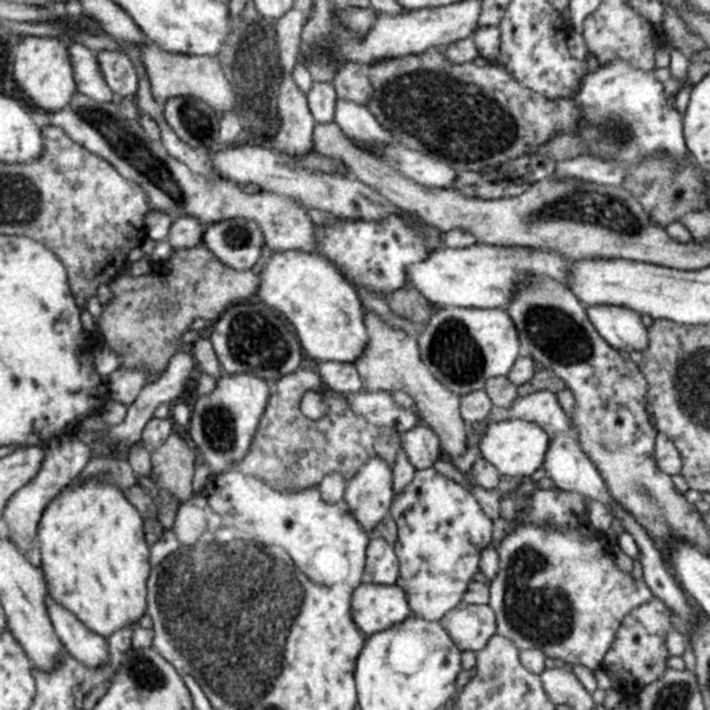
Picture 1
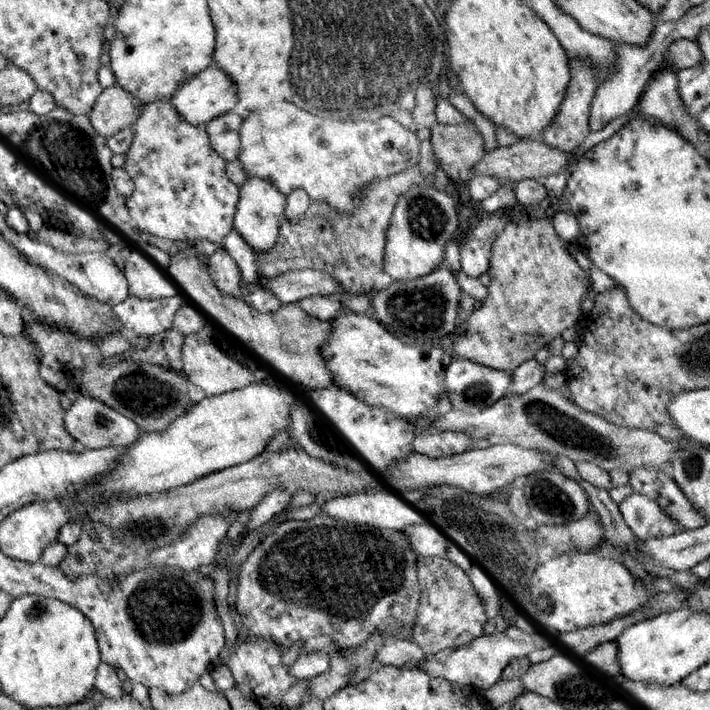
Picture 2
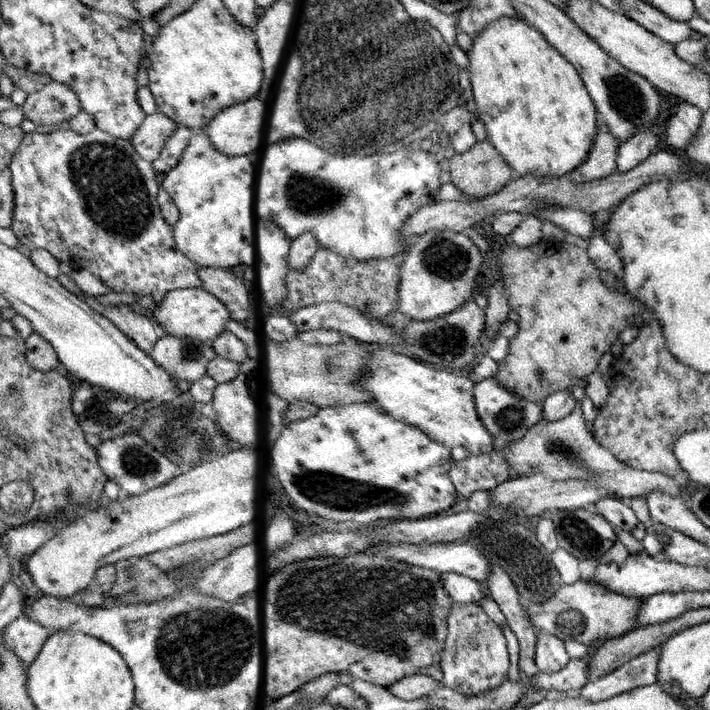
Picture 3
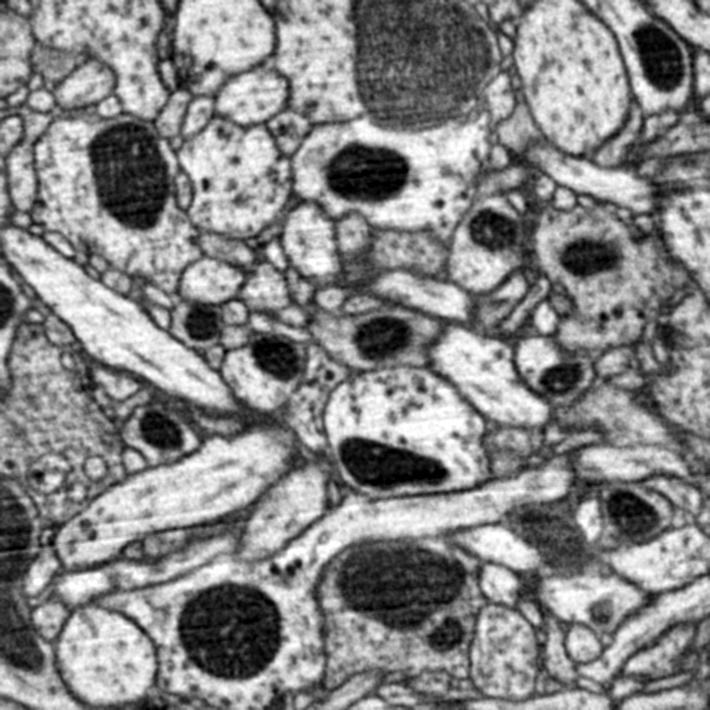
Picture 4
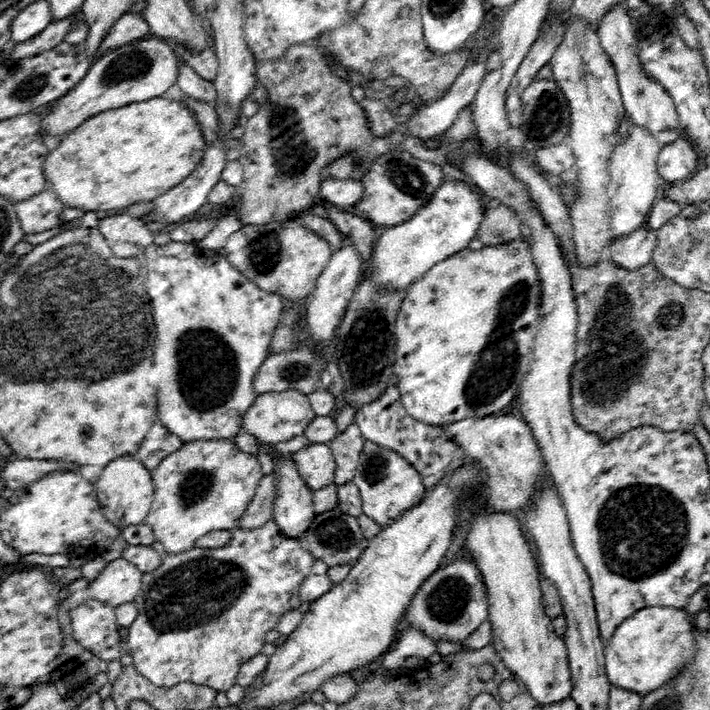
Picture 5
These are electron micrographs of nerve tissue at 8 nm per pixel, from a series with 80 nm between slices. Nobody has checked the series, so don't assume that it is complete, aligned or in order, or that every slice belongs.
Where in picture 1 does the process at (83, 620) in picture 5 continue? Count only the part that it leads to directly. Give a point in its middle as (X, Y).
(561, 686)

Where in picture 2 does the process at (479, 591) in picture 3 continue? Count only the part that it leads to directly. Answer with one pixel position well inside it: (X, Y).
(427, 542)

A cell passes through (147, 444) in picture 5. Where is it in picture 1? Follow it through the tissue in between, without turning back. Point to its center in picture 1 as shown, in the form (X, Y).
(381, 565)

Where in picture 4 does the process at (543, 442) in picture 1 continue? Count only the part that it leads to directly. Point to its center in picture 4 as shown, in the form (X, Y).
(212, 283)

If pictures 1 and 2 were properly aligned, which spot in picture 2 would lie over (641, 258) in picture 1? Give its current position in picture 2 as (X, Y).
(95, 498)

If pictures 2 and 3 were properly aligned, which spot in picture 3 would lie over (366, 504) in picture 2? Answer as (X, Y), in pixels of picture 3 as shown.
(380, 546)

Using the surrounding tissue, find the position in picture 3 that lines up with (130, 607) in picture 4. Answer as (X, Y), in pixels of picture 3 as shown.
(105, 627)

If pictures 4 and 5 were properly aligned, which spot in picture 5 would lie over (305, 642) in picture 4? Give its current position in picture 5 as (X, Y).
(658, 457)

